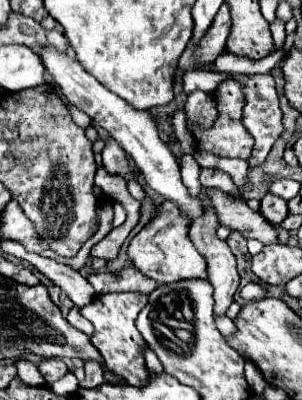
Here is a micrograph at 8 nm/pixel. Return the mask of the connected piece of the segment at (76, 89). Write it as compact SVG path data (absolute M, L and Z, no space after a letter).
M43 49L41 53L43 65L45 69L51 73L53 81L59 85L59 91L63 93L63 97L67 101L71 101L75 107L79 107L81 111L85 111L93 121L97 121L107 133L111 133L111 137L123 147L123 151L131 157L131 161L135 163L135 167L141 171L141 175L145 177L147 185L159 193L161 197L173 201L175 205L179 205L179 211L189 219L189 225L193 225L203 213L205 213L205 205L201 197L193 197L189 193L189 189L183 185L181 181L181 171L179 171L179 163L177 157L171 153L169 145L165 145L159 139L157 127L153 117L147 111L137 111L131 105L127 105L127 101L123 101L119 95L111 93L107 87L103 87L93 75L89 75L79 61L55 51L55 49Z

